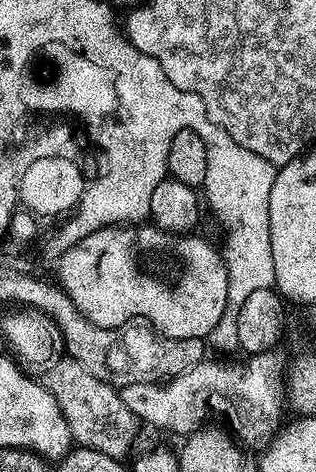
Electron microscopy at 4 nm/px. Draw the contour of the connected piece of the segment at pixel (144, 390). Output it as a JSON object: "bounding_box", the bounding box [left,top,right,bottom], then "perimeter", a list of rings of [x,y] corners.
{"bounding_box":[121,354,285,438],"perimeter":[[[255,354],[250,358],[243,358],[247,360],[241,361],[240,364],[204,362],[185,370],[185,374],[158,384],[133,382],[121,390],[121,395],[125,406],[129,406],[133,415],[146,427],[148,424],[149,427],[160,428],[163,432],[176,432],[179,438],[186,438],[204,427],[205,421],[203,419],[207,416],[207,407],[216,408],[219,412],[228,412],[233,419],[239,420],[239,428],[243,432],[269,431],[268,433],[270,433],[276,427],[275,419],[279,416],[279,407],[284,407],[285,404],[285,388],[281,383],[281,368],[278,368],[270,360],[271,358],[267,354]]]}

